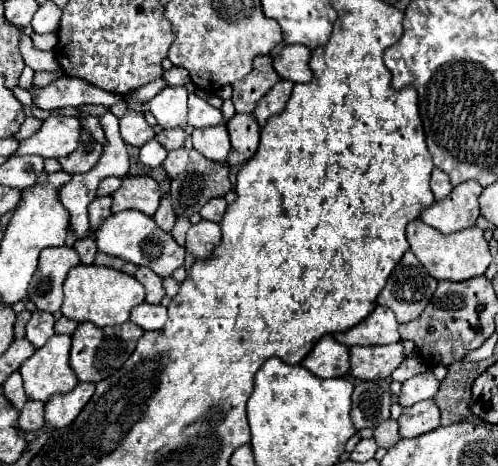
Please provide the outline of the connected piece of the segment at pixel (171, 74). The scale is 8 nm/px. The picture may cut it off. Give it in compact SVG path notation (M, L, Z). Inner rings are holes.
M172 66L170 70L166 70L164 78L168 80L170 86L186 86L190 82L190 74L184 68L178 68L178 66Z

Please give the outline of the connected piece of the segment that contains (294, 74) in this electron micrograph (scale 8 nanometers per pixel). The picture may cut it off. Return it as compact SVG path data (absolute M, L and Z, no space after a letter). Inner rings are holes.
M286 44L280 54L274 58L274 70L284 80L292 82L310 82L312 70L310 70L310 50L306 46L290 46Z

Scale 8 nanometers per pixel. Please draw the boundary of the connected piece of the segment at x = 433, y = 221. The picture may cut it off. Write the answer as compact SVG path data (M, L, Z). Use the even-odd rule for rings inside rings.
M468 180L458 184L448 198L442 202L434 202L422 212L422 222L436 228L442 234L452 234L464 228L474 226L480 216L478 196L482 194L482 186L476 180Z

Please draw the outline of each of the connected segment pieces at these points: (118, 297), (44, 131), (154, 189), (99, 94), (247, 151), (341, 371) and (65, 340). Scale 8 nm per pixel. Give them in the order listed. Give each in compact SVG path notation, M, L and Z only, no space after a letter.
M78 264L68 272L68 278L64 282L64 304L62 314L66 318L78 320L78 322L94 322L98 328L124 324L130 318L130 310L144 302L144 288L134 278L120 270L96 266L96 264Z
M50 116L44 120L42 128L30 138L20 142L18 156L38 154L42 158L62 158L74 152L78 146L82 124L74 116Z
M140 174L140 176L126 176L122 180L122 186L118 192L112 194L112 212L122 212L122 210L140 210L148 216L152 216L160 204L160 186L152 176Z
M62 76L54 80L46 88L32 88L34 92L34 102L42 110L54 110L54 108L64 108L64 106L82 106L82 104L102 104L110 108L112 104L120 102L122 98L118 94L100 90L92 84L86 84L84 80L78 78L68 78Z
M234 114L226 126L230 132L230 142L232 142L228 166L242 166L254 156L258 148L260 126L254 120L254 114Z
M322 336L312 352L302 360L302 366L318 378L338 378L350 372L348 358L350 350L344 344L338 344L332 336Z
M54 334L40 350L36 350L22 366L24 390L30 400L46 402L56 392L70 392L78 378L68 364L68 350L72 338L68 334Z

